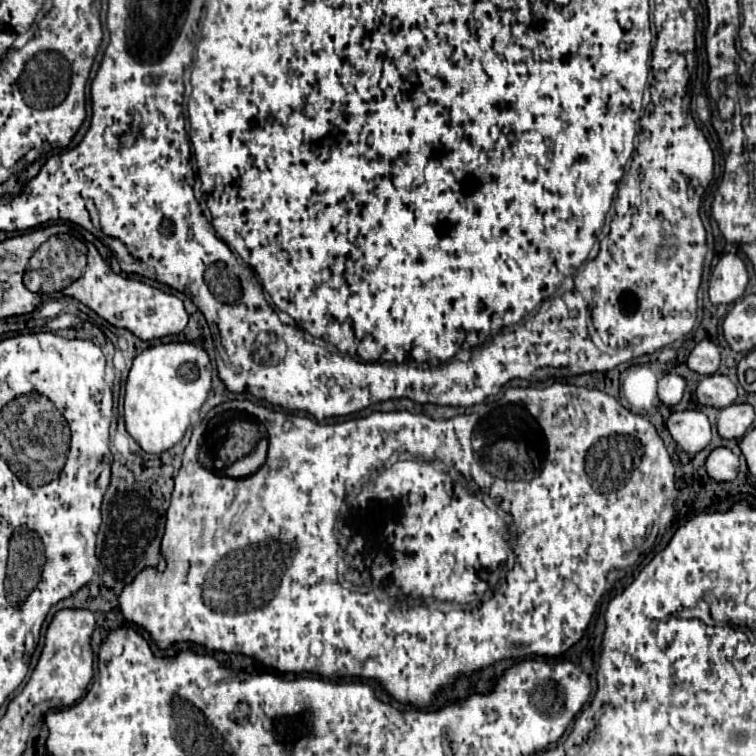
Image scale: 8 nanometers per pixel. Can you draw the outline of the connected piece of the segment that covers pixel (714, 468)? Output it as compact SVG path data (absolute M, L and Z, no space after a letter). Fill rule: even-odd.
M716 448L706 458L706 472L716 482L734 480L738 474L738 456L728 448Z

